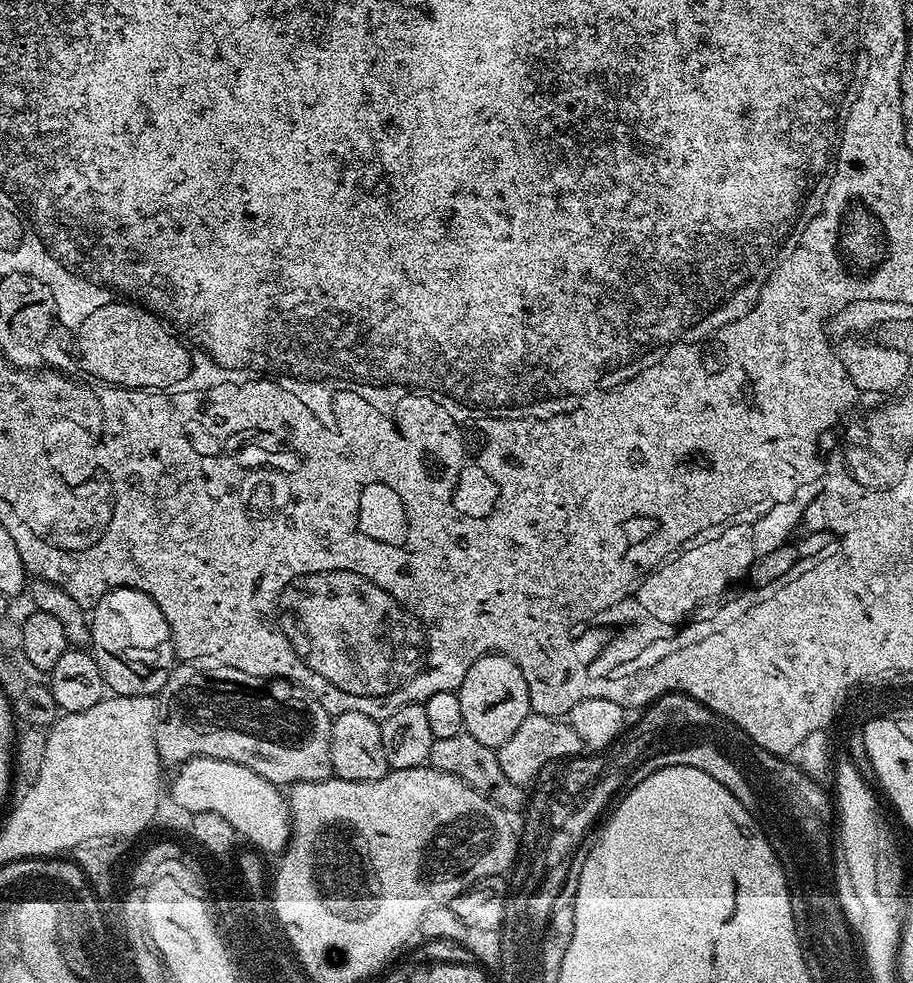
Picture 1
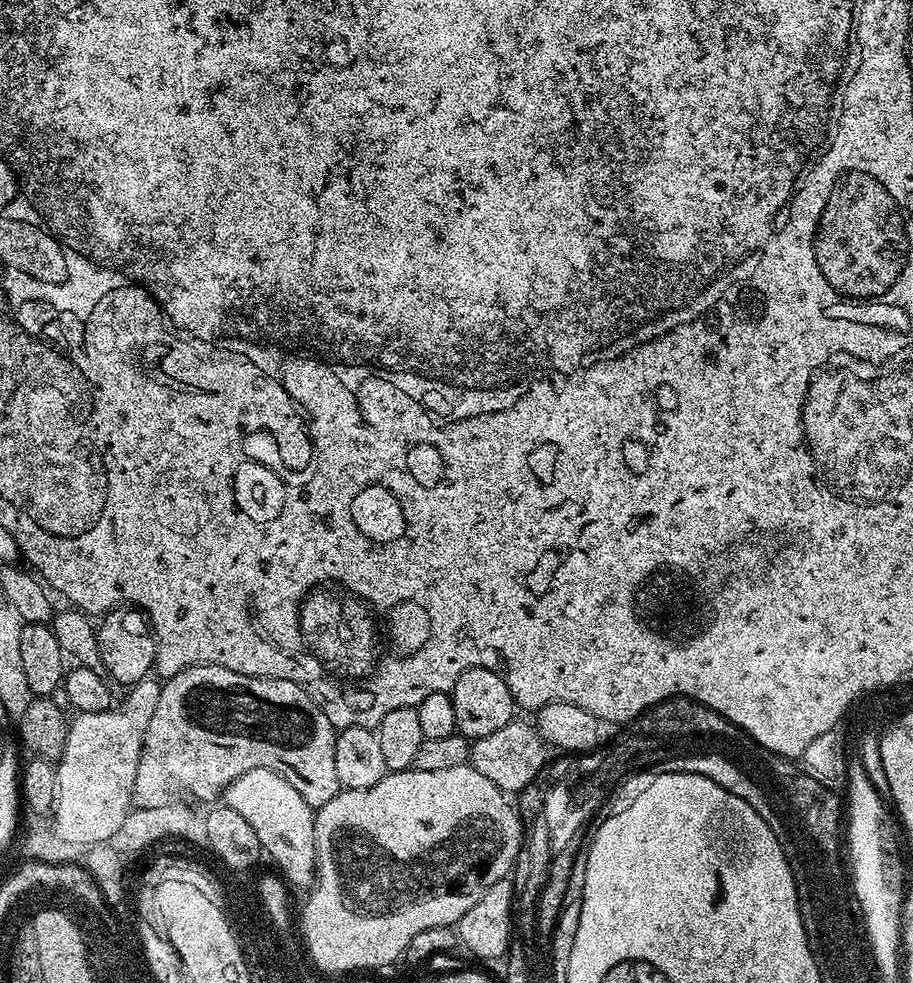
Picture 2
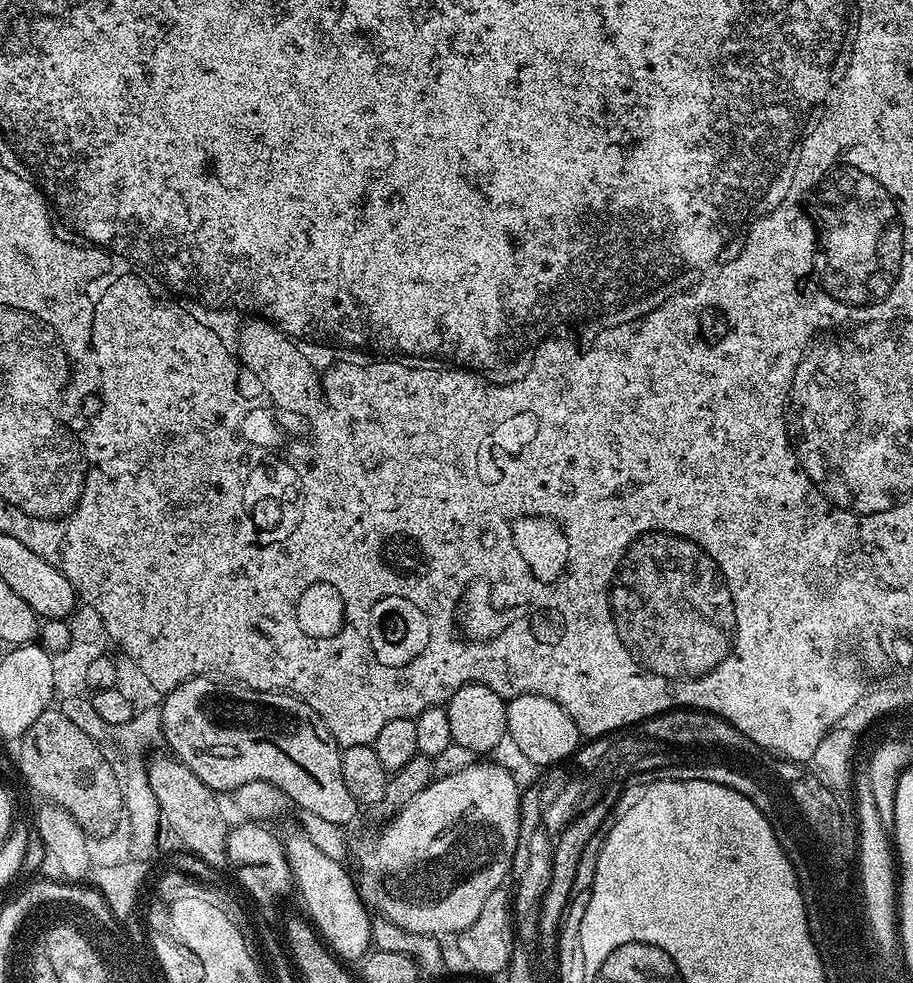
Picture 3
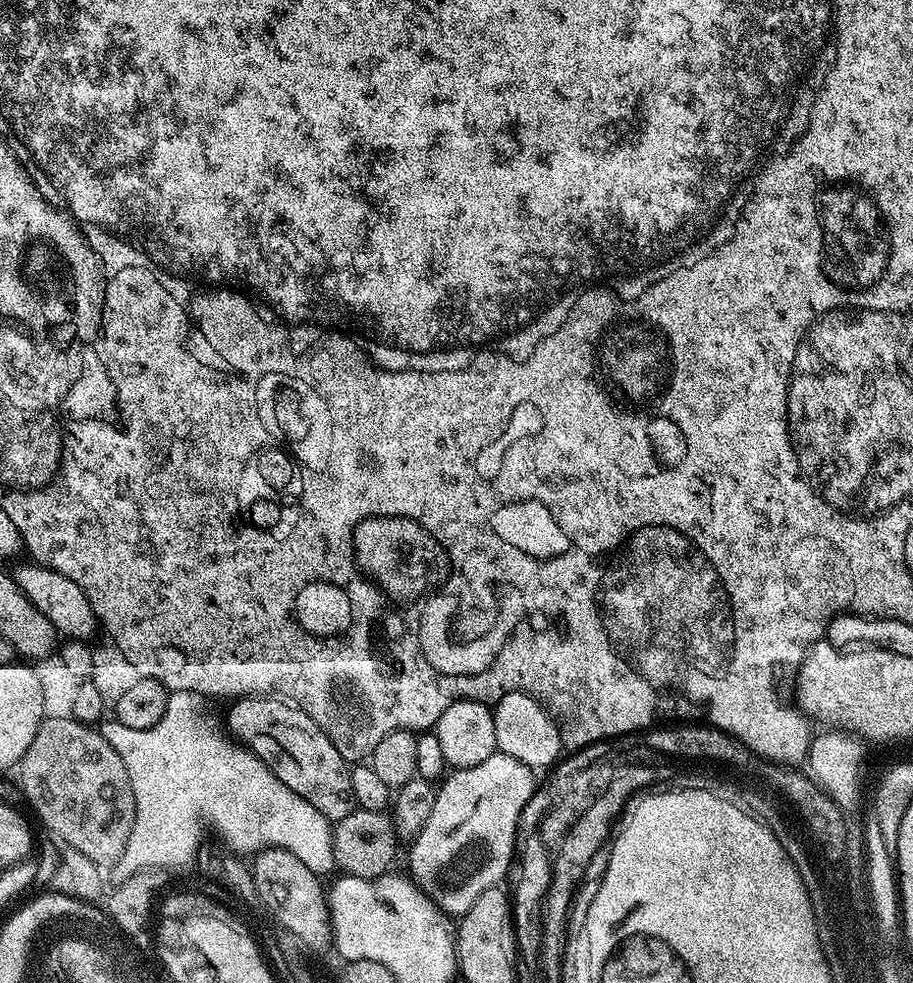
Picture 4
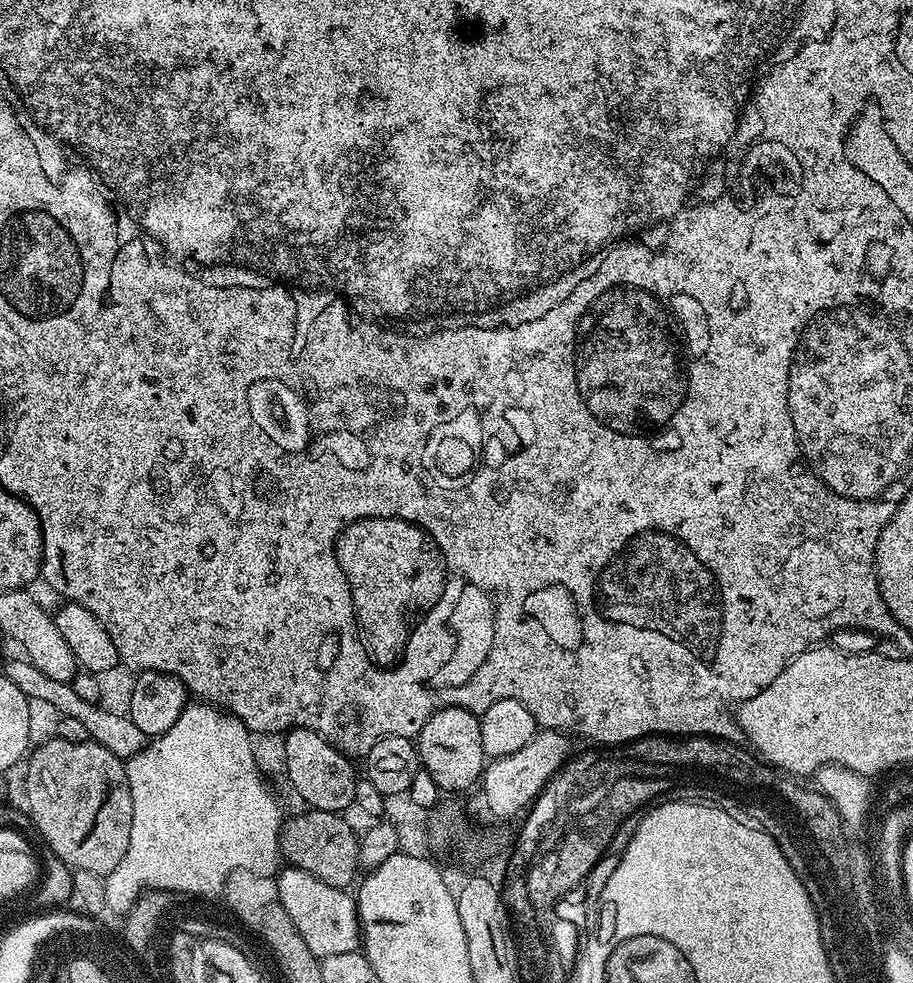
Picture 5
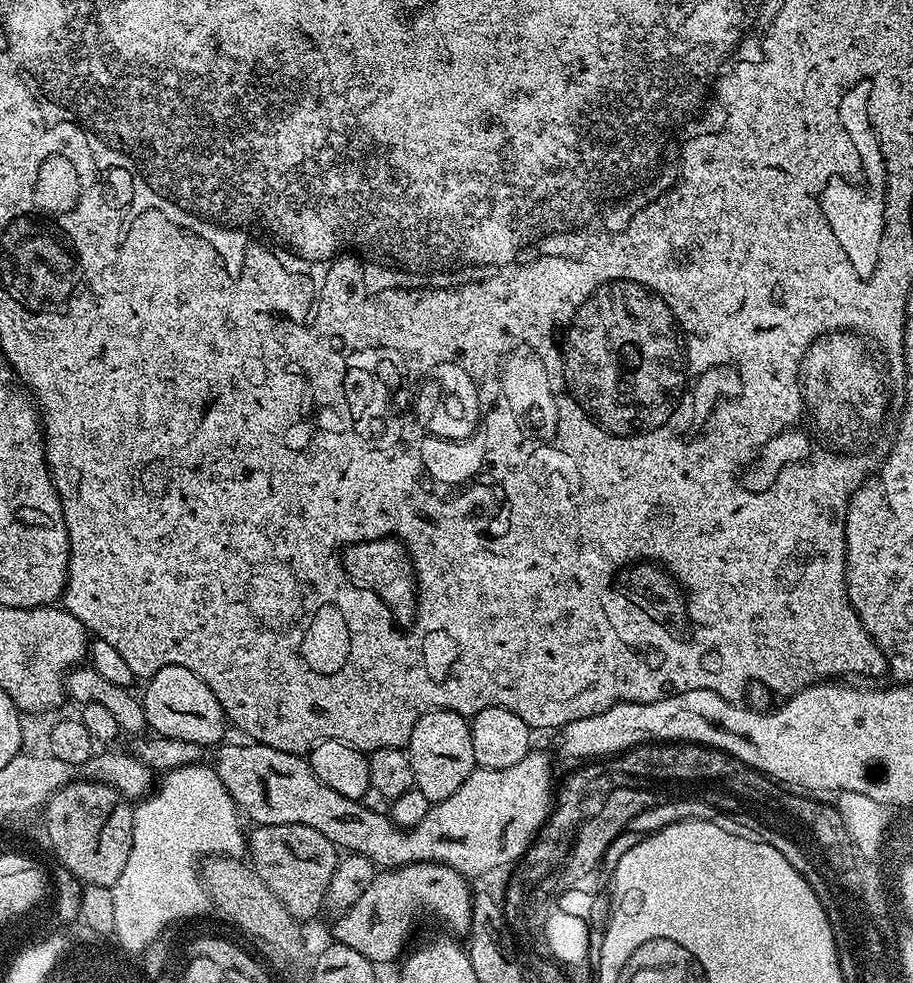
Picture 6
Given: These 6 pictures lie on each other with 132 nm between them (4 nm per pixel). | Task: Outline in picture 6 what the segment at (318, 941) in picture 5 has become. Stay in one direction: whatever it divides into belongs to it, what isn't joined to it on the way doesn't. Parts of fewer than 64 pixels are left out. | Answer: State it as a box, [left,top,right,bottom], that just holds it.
[331,864,474,966]

